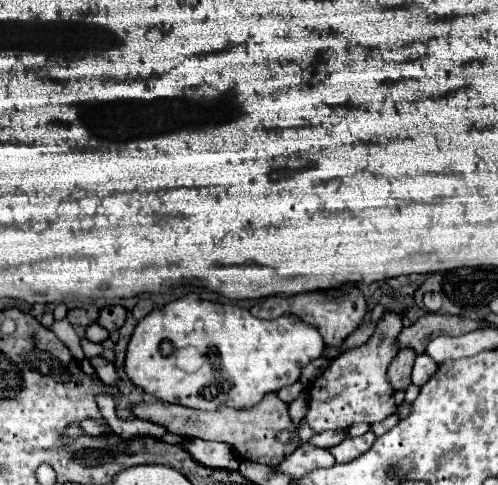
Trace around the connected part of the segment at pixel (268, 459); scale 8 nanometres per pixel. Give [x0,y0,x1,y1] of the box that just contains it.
[131,394,297,466]

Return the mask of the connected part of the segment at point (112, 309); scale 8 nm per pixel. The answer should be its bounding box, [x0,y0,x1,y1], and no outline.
[97,306,127,332]

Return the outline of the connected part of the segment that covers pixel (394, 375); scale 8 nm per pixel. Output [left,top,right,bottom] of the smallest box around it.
[387,348,417,390]

